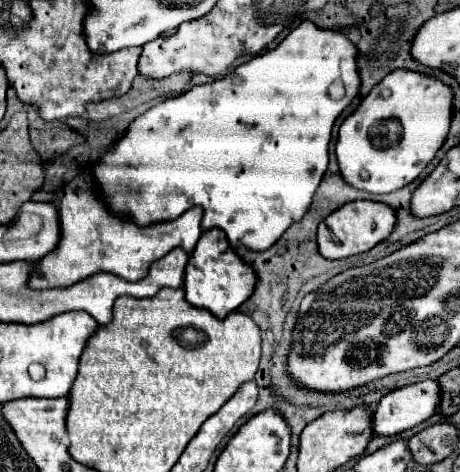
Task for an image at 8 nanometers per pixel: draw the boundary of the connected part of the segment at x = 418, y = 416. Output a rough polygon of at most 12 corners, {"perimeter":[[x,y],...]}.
{"perimeter":[[438,381],[394,389],[372,413],[372,433],[392,437],[426,421]]}

